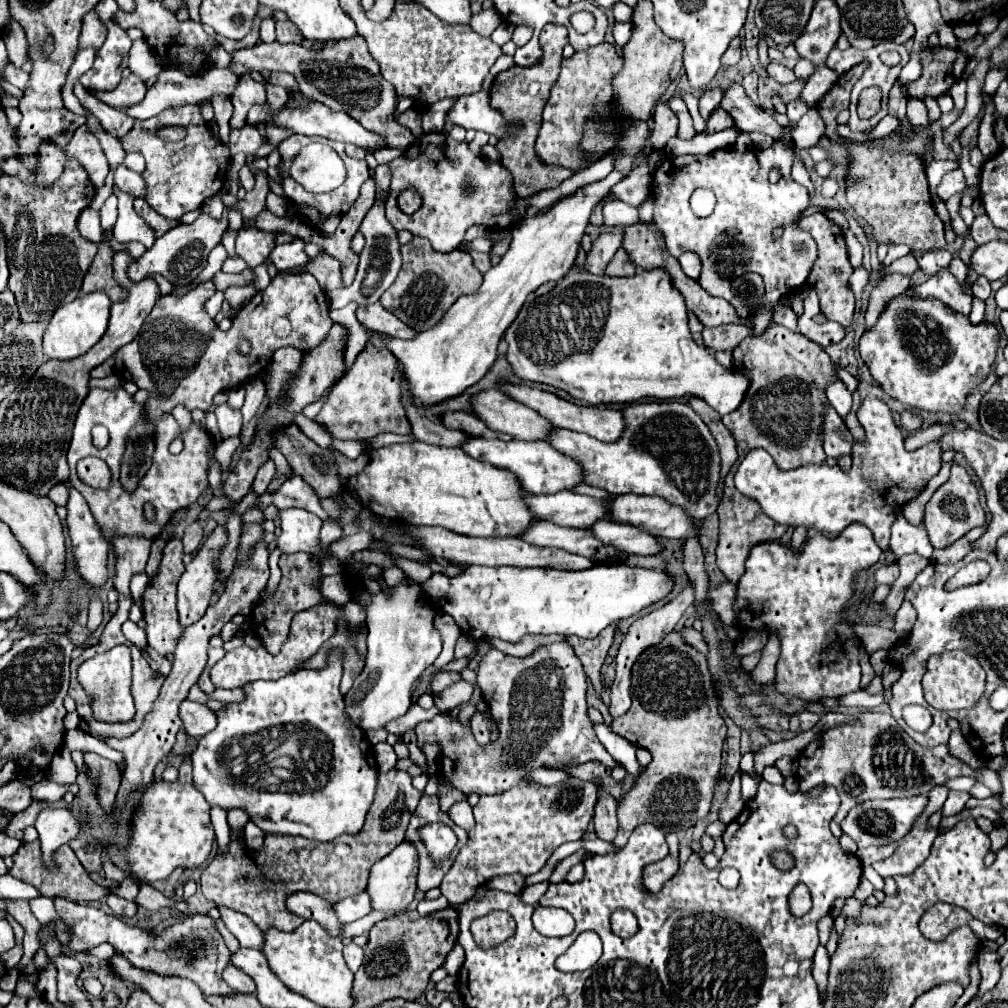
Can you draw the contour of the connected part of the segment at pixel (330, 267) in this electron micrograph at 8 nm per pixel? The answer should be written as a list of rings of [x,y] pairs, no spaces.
[[[322,254],[318,258],[314,258],[308,266],[308,272],[312,272],[318,280],[318,284],[322,286],[322,290],[336,290],[336,288],[344,288],[342,282],[342,274],[340,274],[340,262],[328,254]]]

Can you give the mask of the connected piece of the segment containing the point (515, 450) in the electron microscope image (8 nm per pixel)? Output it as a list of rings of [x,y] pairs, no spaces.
[[[470,436],[460,448],[476,460],[488,462],[496,468],[510,470],[520,482],[520,488],[530,494],[554,494],[558,490],[570,490],[574,484],[582,482],[582,468],[572,458],[550,448],[546,442],[524,442],[524,440],[502,442]]]

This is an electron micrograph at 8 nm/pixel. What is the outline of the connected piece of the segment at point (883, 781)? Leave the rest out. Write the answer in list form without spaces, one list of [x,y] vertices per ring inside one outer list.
[[[866,712],[866,714],[860,714],[856,718],[854,724],[844,724],[844,726],[838,726],[838,728],[832,728],[828,732],[824,732],[818,740],[810,742],[804,752],[798,756],[798,762],[800,762],[800,768],[798,768],[798,782],[800,782],[800,790],[810,790],[818,784],[830,784],[838,790],[840,798],[842,798],[842,804],[840,804],[840,810],[838,814],[834,816],[834,820],[840,824],[840,820],[846,818],[846,814],[866,802],[866,800],[874,800],[874,798],[904,798],[904,796],[918,796],[918,794],[928,794],[934,786],[938,784],[944,784],[952,778],[958,778],[958,776],[974,776],[979,782],[982,782],[987,786],[991,792],[1000,794],[1002,785],[1000,777],[997,772],[991,770],[988,767],[981,769],[970,768],[964,760],[952,756],[948,752],[948,746],[946,744],[940,744],[940,746],[934,746],[934,748],[926,748],[926,746],[920,746],[916,744],[898,724],[896,720],[892,718],[892,714],[874,714],[874,712]]]

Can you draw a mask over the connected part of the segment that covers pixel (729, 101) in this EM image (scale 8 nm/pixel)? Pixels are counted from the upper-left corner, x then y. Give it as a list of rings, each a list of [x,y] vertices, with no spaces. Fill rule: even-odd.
[[[730,82],[730,86],[724,90],[724,98],[720,106],[734,118],[736,128],[744,132],[756,130],[772,136],[774,140],[778,140],[782,134],[782,126],[772,118],[772,114],[758,108],[738,82]]]

